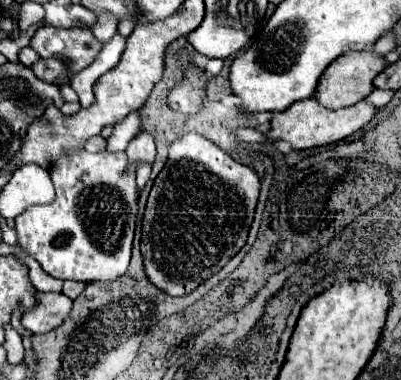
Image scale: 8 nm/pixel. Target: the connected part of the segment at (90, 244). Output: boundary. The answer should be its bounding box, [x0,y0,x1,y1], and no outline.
[16,149,138,281]

